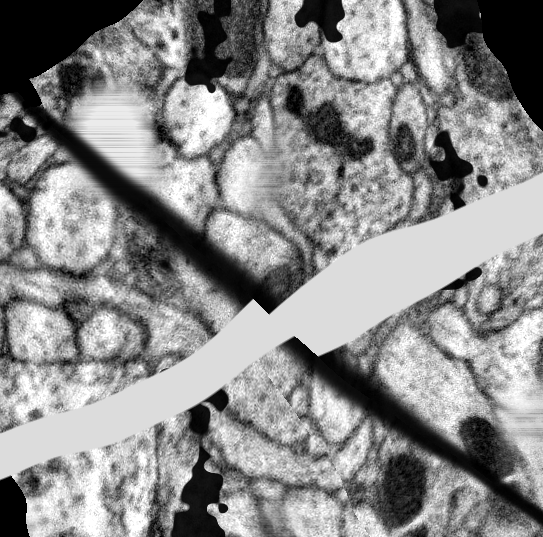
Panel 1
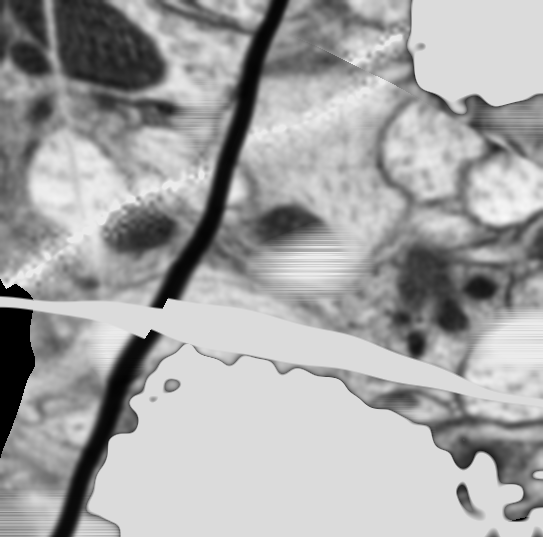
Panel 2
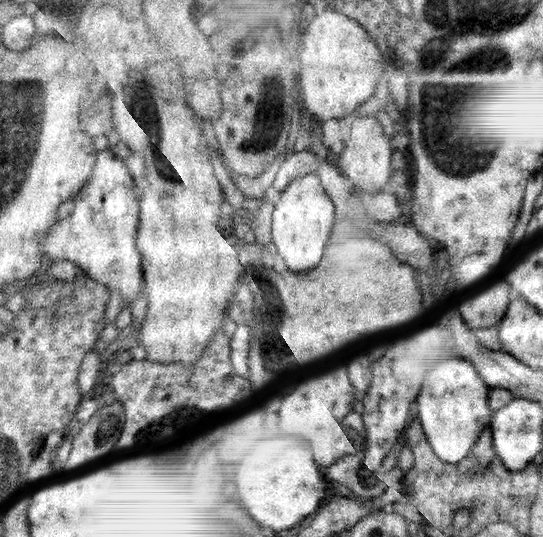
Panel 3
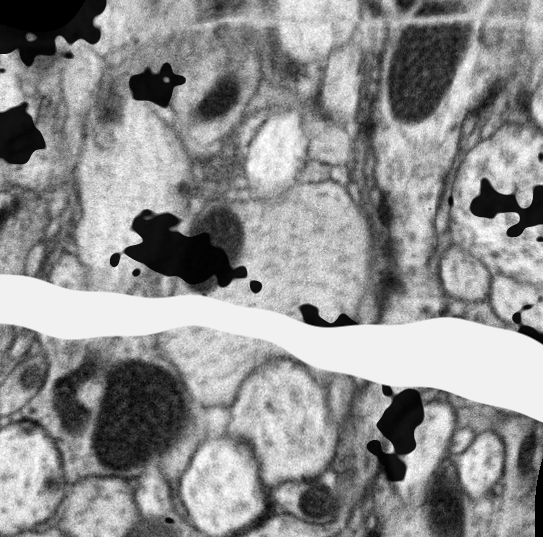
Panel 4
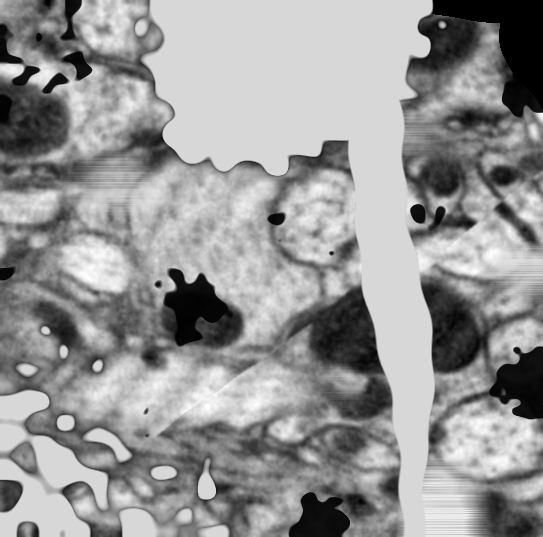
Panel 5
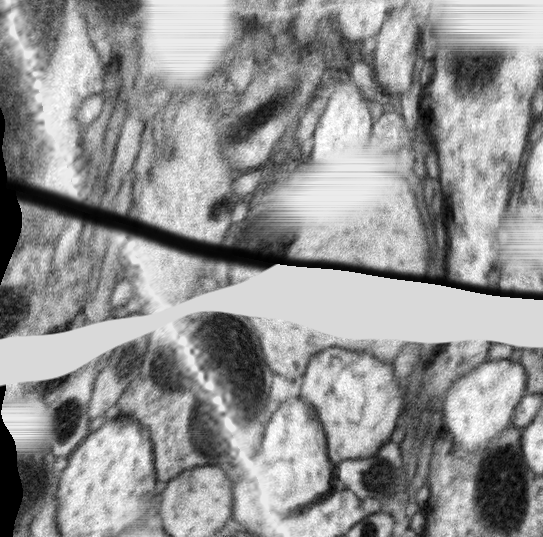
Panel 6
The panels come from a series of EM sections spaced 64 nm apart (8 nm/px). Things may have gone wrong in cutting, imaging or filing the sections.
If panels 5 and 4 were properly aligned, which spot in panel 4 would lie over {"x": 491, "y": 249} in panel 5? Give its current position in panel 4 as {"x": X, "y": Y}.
{"x": 216, "y": 496}

